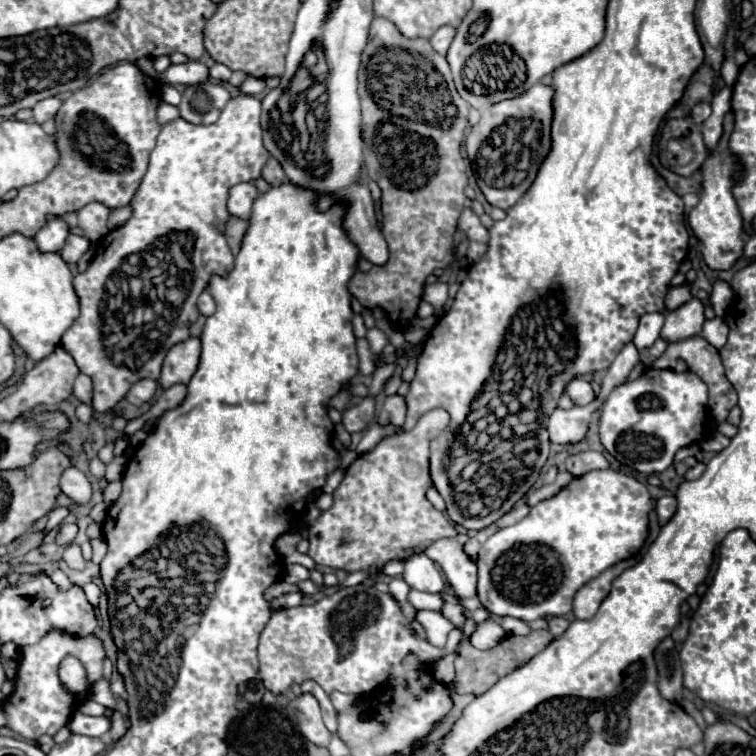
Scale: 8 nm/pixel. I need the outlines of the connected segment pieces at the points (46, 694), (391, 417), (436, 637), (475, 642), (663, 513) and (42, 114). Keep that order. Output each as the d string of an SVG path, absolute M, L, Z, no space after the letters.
M48 633L44 635L36 645L22 647L22 661L18 667L18 679L14 693L4 703L6 713L6 727L20 733L24 739L38 739L40 735L54 735L58 729L62 729L72 713L74 699L64 691L60 679L58 679L58 665L66 655L78 657L86 671L90 681L98 681L102 677L102 663L104 663L104 649L102 643L90 635L90 637L70 637L62 633Z
M392 395L392 397L386 397L384 407L382 407L380 415L378 415L378 423L380 423L382 427L386 427L386 425L402 427L402 425L404 425L404 415L406 415L404 397Z
M420 609L420 611L416 611L416 621L426 629L428 641L436 647L444 647L446 639L448 639L448 633L454 629L454 625L436 611Z
M488 619L488 621L478 625L478 629L468 637L468 641L476 649L490 649L490 647L498 645L504 637L506 637L504 629L496 621Z
M670 495L670 497L660 497L656 501L656 513L658 513L658 521L660 525L668 523L668 519L674 515L676 511L676 499Z
M48 97L48 99L42 99L40 103L36 103L34 105L34 121L36 123L44 123L44 121L48 121L48 119L52 119L54 115L56 115L56 111L60 109L60 103L62 103L62 99L58 99L58 97Z

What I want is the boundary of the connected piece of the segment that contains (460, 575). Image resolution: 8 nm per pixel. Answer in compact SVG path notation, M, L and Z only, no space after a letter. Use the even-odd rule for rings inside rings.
M460 533L456 537L438 539L424 551L432 561L436 561L442 567L454 593L462 601L476 595L476 563L464 551L466 541L468 535Z

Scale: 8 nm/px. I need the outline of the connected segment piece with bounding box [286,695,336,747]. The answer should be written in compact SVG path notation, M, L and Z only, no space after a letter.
M302 695L296 701L292 701L288 707L288 717L298 725L302 735L312 741L316 747L328 747L330 739L336 733L330 733L322 721L318 701L312 695Z

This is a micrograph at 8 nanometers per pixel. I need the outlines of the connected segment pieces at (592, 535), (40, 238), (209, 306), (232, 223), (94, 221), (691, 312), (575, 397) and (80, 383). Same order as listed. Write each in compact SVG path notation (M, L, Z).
M604 469L590 471L576 477L552 499L534 505L520 523L494 533L478 553L478 599L492 613L500 617L516 617L534 621L540 617L560 617L572 611L574 593L598 577L614 563L636 555L648 535L648 513L652 511L652 497L646 485L620 471Z
M54 217L54 219L50 219L50 221L34 235L34 239L36 239L40 251L44 251L44 253L46 253L46 251L58 253L58 251L64 247L68 235L70 235L68 223L66 223L64 219L60 219L60 217Z
M202 293L197 301L197 306L200 313L206 317L212 315L216 311L216 305L214 305L214 299L212 299L209 293Z
M230 217L228 225L226 225L226 239L228 239L228 245L234 255L236 255L236 251L240 251L244 231L248 231L248 221L242 221L238 217Z
M92 201L78 211L78 225L90 241L98 241L108 233L108 227L106 227L108 215L110 215L110 209L104 203Z
M692 297L688 303L666 313L662 337L666 341L680 341L680 339L694 337L702 331L704 321L706 321L706 317L704 317L702 301Z
M572 379L566 387L566 393L574 401L574 405L588 405L596 397L592 391L592 385L584 379Z
M82 373L76 377L74 397L76 397L80 403L90 405L90 401L92 401L92 381L90 381L90 377L86 377L86 375L82 375Z

